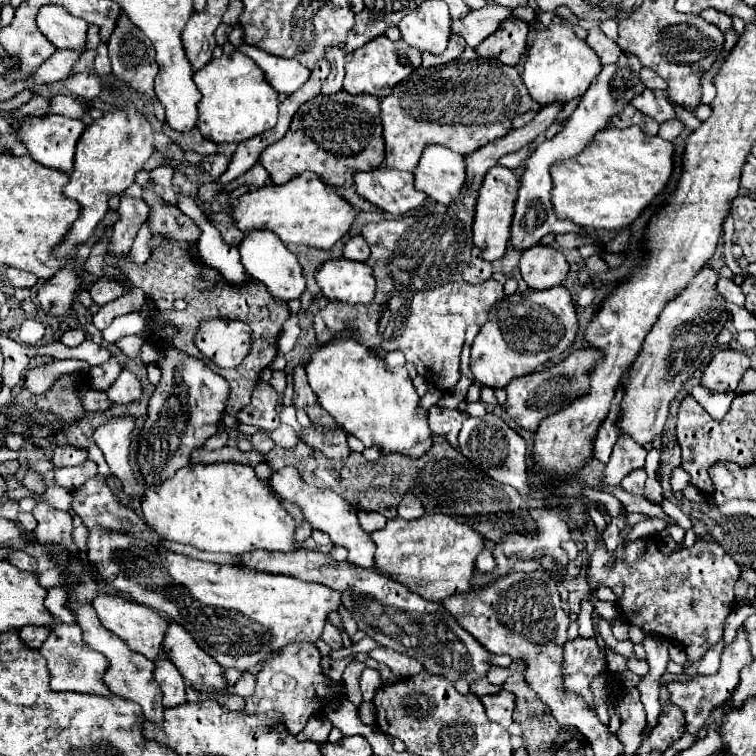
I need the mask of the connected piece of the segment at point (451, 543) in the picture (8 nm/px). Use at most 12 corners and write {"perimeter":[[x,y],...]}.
{"perimeter":[[389,519],[375,569],[427,601],[467,593],[483,535]]}

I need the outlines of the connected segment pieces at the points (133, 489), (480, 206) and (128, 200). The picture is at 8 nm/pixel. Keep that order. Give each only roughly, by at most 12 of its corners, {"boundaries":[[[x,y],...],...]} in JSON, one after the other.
{"boundaries":[[[115,417],[93,433],[125,495],[141,501],[129,465],[131,417]],[[495,165],[483,179],[473,243],[485,261],[509,243],[519,179]],[[121,195],[109,253],[127,253],[149,207]]]}

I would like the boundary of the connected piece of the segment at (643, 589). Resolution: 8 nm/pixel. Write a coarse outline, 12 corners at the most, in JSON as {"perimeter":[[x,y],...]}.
{"perimeter":[[641,537],[587,579],[631,625],[699,661],[723,637],[741,569],[697,539],[665,557]]}

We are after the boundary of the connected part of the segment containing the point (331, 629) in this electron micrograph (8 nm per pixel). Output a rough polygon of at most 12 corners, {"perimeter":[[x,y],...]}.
{"perimeter":[[333,623],[325,625],[321,639],[331,649],[343,649],[341,633]]}

